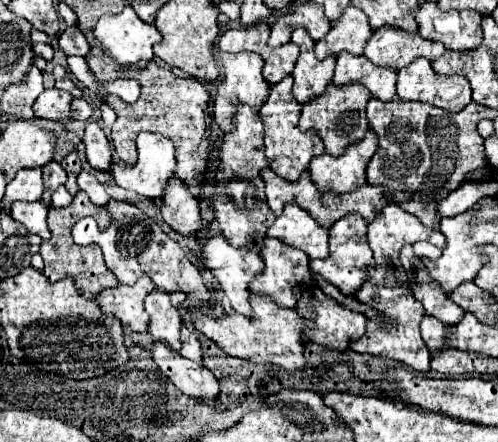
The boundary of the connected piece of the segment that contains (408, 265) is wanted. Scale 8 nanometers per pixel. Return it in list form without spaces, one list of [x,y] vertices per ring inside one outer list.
[[[403,245],[399,259],[409,275],[409,285],[413,289],[413,295],[417,301],[423,303],[425,313],[437,317],[439,321],[443,321],[447,325],[459,323],[463,319],[465,311],[459,305],[455,305],[447,293],[443,293],[443,289],[439,287],[437,281],[429,279],[429,275],[425,273],[427,269],[423,267],[421,259],[413,253],[413,245]]]

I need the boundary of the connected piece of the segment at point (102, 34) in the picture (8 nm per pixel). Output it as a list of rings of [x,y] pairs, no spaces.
[[[125,7],[125,9],[123,9],[121,13],[117,13],[117,15],[103,15],[103,17],[97,21],[97,25],[95,25],[95,29],[93,29],[93,35],[95,35],[95,39],[101,43],[101,49],[103,49],[105,53],[109,53],[109,55],[113,57],[113,61],[115,61],[117,65],[121,65],[121,67],[123,67],[123,65],[125,65],[125,67],[129,67],[129,65],[145,67],[147,61],[153,57],[153,49],[151,49],[151,47],[153,47],[157,41],[161,41],[161,33],[157,31],[157,27],[141,21],[141,19],[137,17],[137,13],[133,13],[131,7]]]

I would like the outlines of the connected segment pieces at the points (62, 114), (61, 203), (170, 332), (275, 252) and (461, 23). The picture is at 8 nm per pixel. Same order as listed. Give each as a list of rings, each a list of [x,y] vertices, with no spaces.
[[[53,87],[53,89],[45,89],[37,97],[37,101],[33,105],[33,111],[35,111],[35,117],[65,121],[65,119],[71,119],[69,103],[71,103],[71,93]]]
[[[61,185],[57,191],[53,191],[53,195],[51,195],[51,205],[55,205],[55,207],[67,207],[69,203],[71,203],[71,195],[69,195],[69,191]]]
[[[153,289],[145,297],[145,311],[149,313],[149,333],[155,341],[163,341],[171,345],[173,349],[179,349],[179,329],[181,329],[181,317],[179,311],[171,305],[169,293],[163,289]]]
[[[265,237],[263,241],[261,257],[265,261],[265,269],[251,281],[249,289],[255,293],[271,295],[273,301],[279,303],[281,307],[295,307],[301,291],[313,285],[311,271],[309,271],[309,257],[303,251],[291,249],[289,245],[281,243],[279,239],[269,239],[269,237]]]
[[[423,1],[415,11],[419,35],[441,41],[447,49],[467,51],[481,45],[481,15],[477,11],[439,11],[437,3]]]

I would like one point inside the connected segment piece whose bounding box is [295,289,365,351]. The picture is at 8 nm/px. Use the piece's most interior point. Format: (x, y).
(335, 325)

